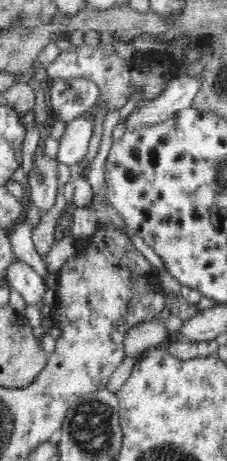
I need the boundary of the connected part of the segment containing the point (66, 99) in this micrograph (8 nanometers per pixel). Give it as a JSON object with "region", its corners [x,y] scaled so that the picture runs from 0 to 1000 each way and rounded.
{"region":[[[366,167],[247,171],[216,195],[220,245],[278,267],[410,234],[427,217],[436,217],[427,182]]]}

